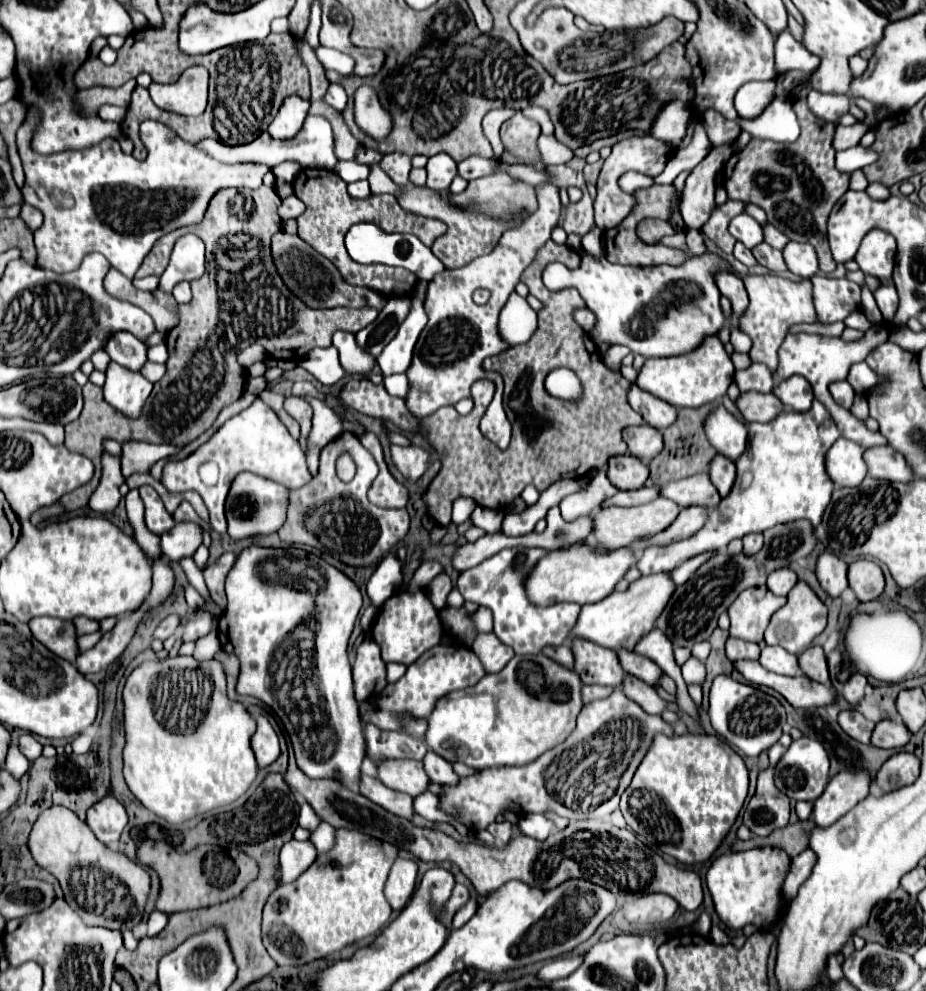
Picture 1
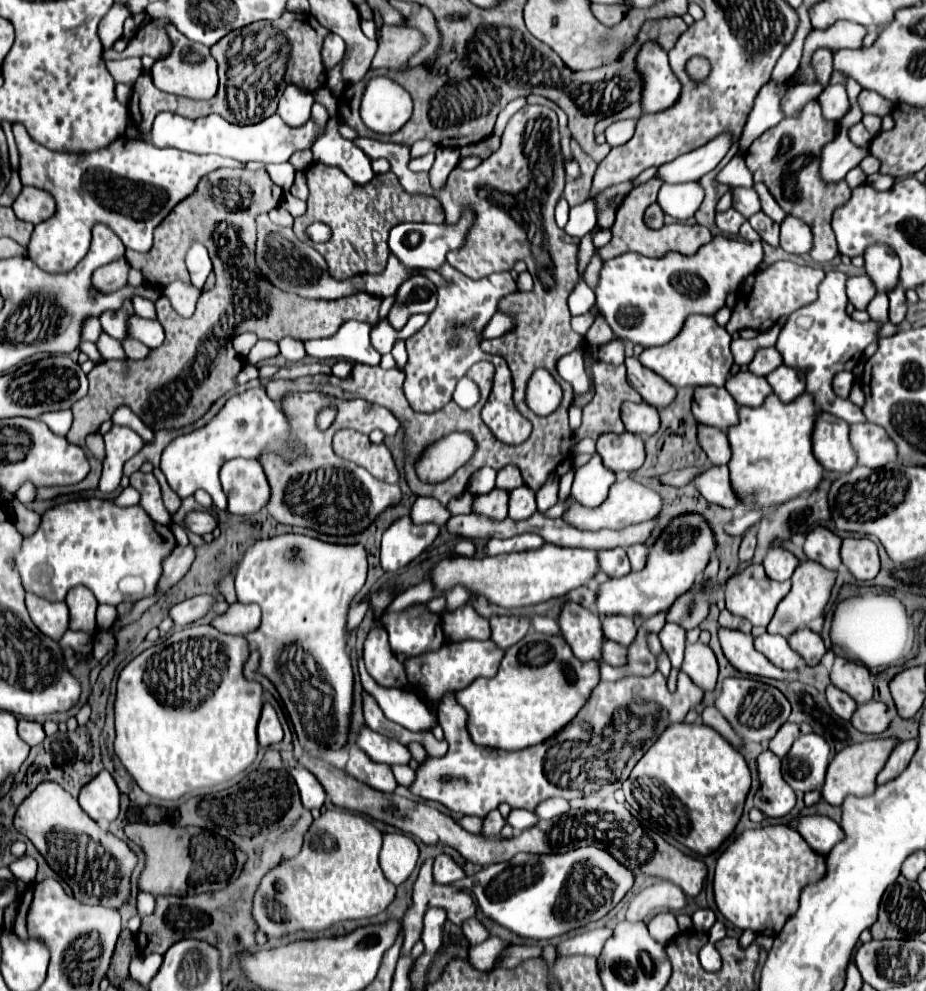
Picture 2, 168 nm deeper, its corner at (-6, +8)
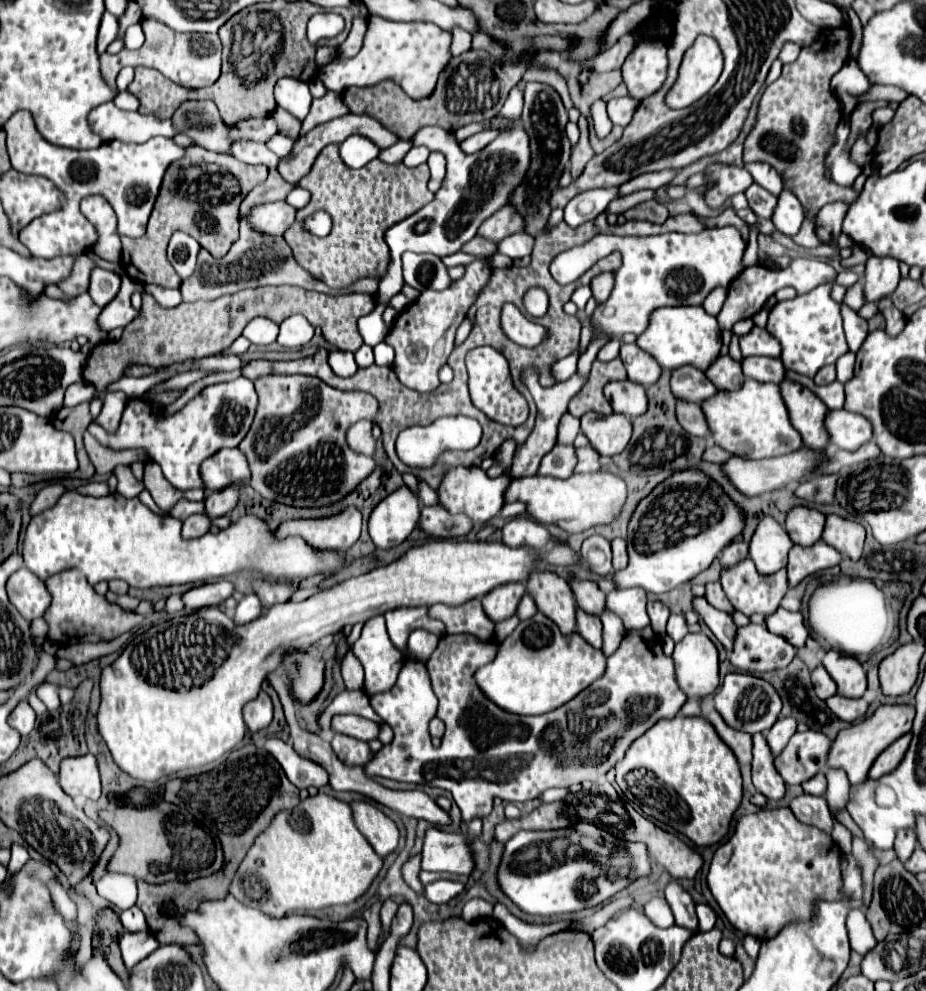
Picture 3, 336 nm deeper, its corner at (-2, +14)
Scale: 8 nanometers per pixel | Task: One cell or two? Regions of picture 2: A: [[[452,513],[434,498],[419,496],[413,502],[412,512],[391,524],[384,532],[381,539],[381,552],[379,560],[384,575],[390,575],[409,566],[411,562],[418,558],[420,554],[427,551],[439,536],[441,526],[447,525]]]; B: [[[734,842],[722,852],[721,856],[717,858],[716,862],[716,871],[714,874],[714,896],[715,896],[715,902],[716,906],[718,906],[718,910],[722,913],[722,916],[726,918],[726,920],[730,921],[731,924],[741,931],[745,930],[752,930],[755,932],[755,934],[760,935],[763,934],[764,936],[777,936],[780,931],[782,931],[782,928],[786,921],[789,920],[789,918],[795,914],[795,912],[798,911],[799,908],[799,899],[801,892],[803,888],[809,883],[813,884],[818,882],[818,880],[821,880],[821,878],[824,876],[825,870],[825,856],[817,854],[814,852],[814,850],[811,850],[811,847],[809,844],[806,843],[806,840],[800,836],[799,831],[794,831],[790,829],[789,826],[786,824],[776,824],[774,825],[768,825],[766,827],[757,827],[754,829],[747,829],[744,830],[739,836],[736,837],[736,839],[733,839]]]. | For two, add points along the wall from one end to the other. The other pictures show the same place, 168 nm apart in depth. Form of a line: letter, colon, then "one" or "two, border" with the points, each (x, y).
A: two, border (410, 515), (409, 518), (415, 524), (434, 522), (440, 526)
B: one

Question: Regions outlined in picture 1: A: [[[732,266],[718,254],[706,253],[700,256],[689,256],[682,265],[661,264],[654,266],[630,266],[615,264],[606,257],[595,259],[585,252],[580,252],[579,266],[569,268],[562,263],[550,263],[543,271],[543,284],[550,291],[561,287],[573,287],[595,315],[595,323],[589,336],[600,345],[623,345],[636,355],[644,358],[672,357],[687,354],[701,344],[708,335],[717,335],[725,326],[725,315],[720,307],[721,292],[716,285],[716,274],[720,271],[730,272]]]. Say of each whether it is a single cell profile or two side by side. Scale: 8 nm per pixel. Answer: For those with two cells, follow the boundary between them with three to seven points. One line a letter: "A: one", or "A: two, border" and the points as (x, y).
A: one

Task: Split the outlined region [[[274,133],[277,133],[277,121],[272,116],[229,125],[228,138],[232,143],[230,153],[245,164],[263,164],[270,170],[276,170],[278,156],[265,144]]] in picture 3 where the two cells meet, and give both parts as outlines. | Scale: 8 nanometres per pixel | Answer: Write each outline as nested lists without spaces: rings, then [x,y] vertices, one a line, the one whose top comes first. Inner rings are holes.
[[[272,116],[263,118],[251,118],[239,121],[238,124],[228,126],[228,138],[231,143],[237,143],[239,139],[251,139],[255,143],[265,143],[277,133],[277,121]]]
[[[239,139],[230,147],[230,153],[245,164],[263,164],[270,170],[277,169],[278,156],[265,143],[255,143],[251,139]]]

